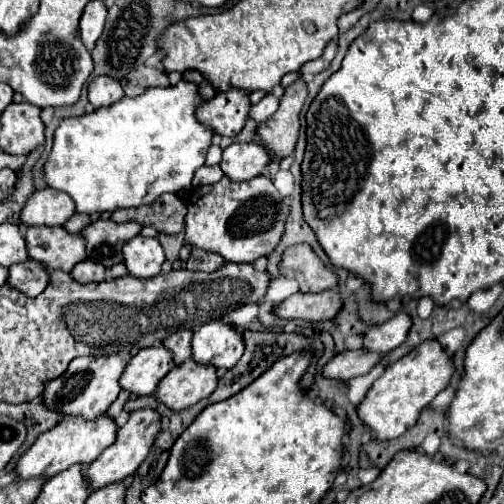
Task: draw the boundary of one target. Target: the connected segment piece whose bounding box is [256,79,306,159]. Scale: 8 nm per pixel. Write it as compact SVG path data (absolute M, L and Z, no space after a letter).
M298 79L284 89L278 111L266 123L260 123L256 127L256 133L260 135L262 145L268 151L270 159L274 159L274 155L278 159L284 159L294 153L294 145L300 131L298 113L304 105L304 99L306 85L302 79Z

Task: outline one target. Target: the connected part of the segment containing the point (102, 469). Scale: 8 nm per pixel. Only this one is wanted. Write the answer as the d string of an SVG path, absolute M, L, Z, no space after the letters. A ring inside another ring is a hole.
M140 409L130 413L130 419L126 421L124 427L116 429L116 441L102 451L102 455L88 465L84 471L84 479L90 489L100 489L110 483L120 483L126 477L134 475L134 471L140 467L140 463L146 459L156 435L160 431L160 415L152 409Z

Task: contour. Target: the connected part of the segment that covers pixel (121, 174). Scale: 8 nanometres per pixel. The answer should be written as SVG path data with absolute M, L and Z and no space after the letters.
M190 81L178 85L158 87L142 93L140 97L124 97L108 109L96 109L88 115L62 119L54 131L54 145L44 163L44 181L50 189L64 191L76 203L76 213L102 213L116 211L122 207L140 207L154 203L162 193L176 193L190 187L192 175L204 165L206 149L210 147L212 131L200 125L194 117L196 105L200 103L198 87Z

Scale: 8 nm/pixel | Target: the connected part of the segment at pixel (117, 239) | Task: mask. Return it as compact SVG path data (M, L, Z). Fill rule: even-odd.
M98 219L86 225L80 235L86 239L86 255L94 263L102 263L106 269L122 261L122 245L140 233L138 223L114 223Z

